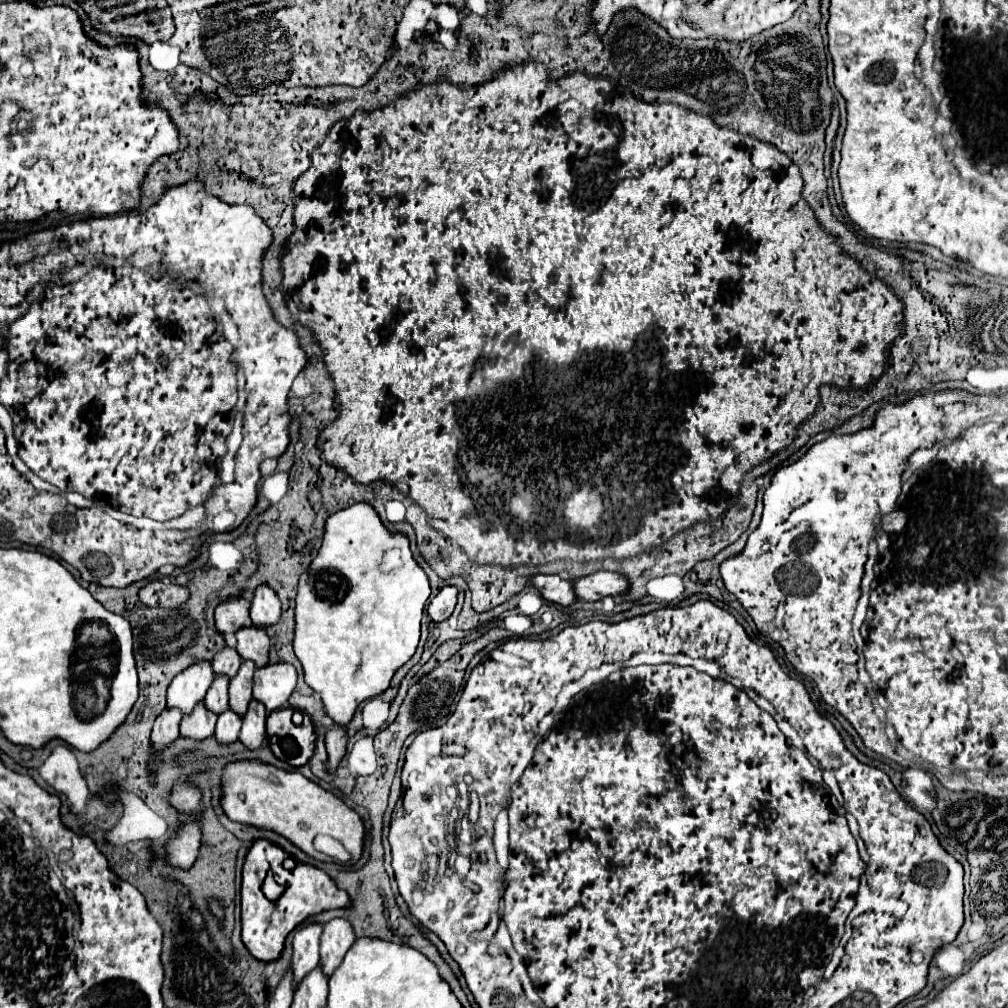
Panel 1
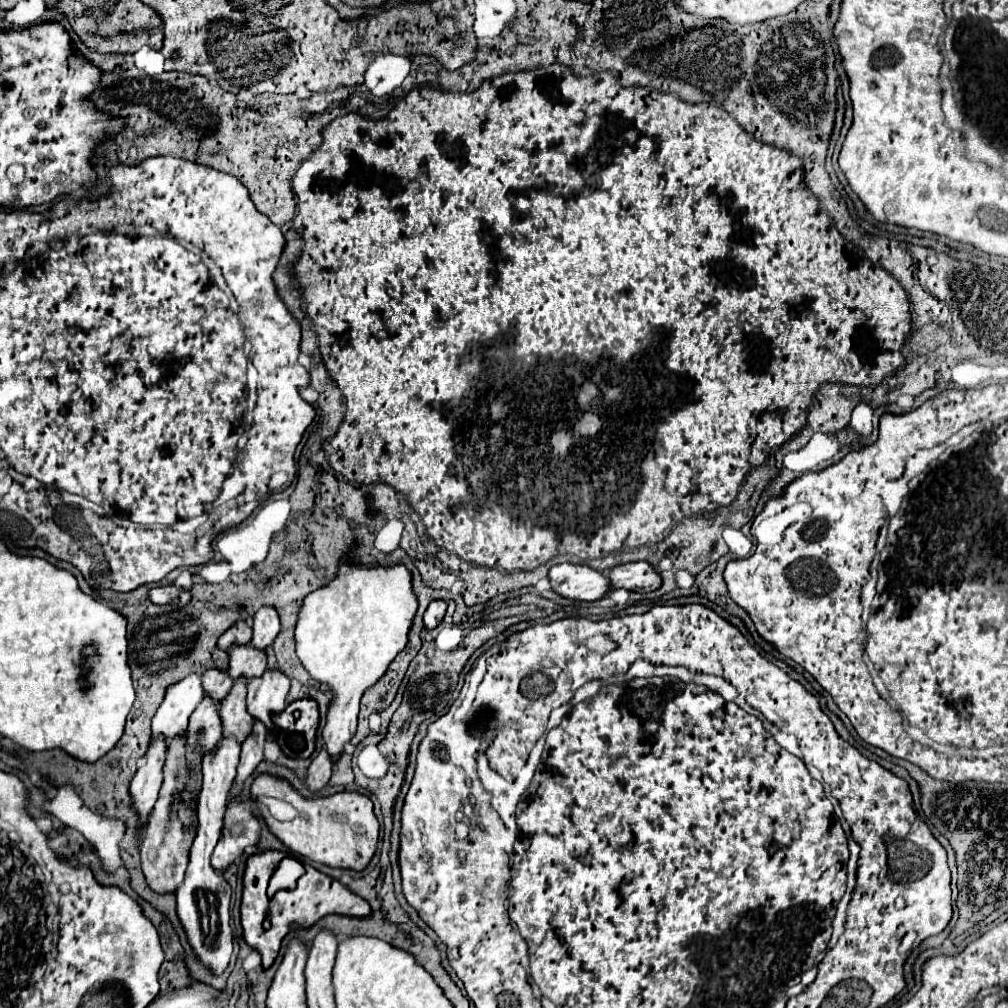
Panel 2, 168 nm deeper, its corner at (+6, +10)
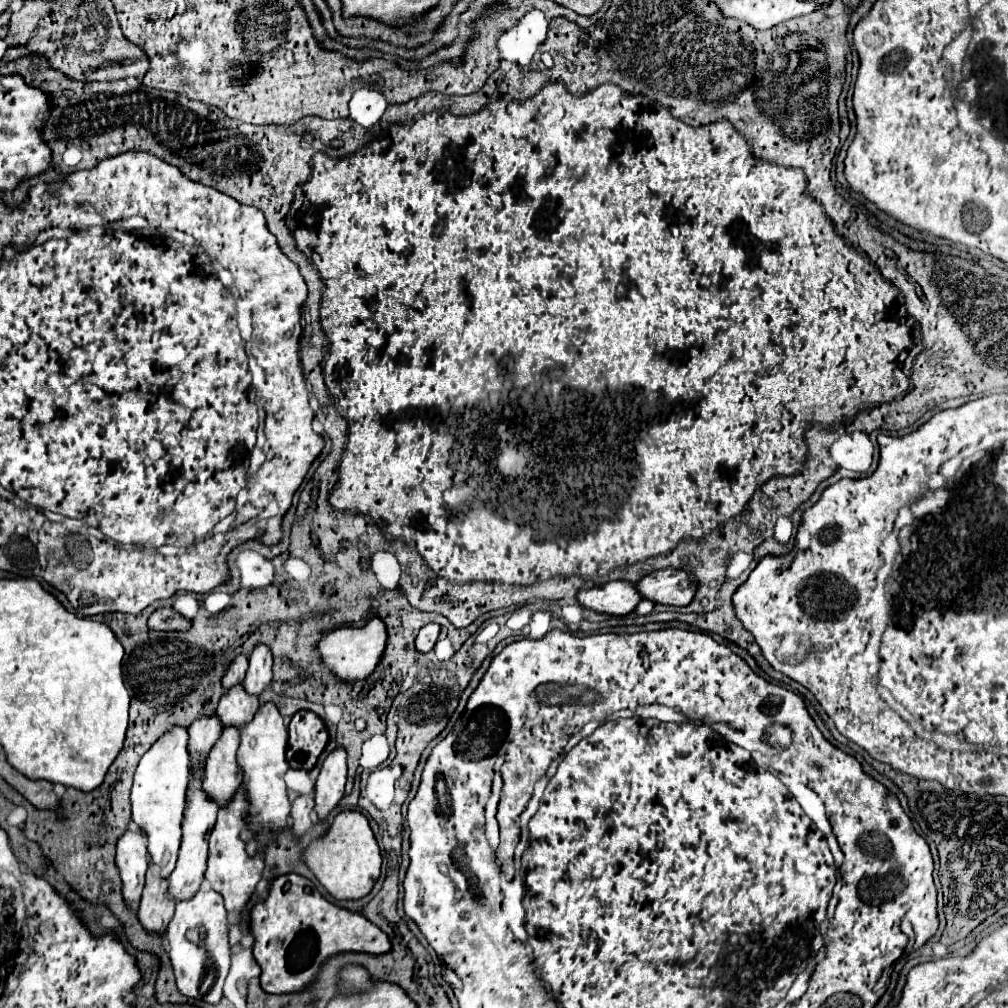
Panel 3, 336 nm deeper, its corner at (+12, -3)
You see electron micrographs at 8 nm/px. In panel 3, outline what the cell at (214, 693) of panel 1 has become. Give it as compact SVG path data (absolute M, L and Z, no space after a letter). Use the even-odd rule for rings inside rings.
M198 762L190 772L190 782L186 790L186 808L184 808L184 818L182 818L182 842L180 842L176 868L170 874L170 886L168 886L168 892L176 900L188 900L192 892L198 892L204 880L206 856L208 856L208 834L212 830L212 824L216 822L216 812L220 808L216 800L208 792L204 792L202 782L204 782L204 762Z

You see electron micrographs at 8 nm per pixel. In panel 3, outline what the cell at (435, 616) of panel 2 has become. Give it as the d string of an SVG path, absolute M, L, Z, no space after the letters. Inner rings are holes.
M430 622L430 624L422 626L420 632L418 632L418 636L416 636L416 648L418 648L420 652L432 650L434 644L436 644L436 640L438 640L438 634L440 634L440 626L438 626L438 624Z

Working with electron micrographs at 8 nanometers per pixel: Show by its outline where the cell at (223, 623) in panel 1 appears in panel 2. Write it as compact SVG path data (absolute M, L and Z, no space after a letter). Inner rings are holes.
M238 621L234 627L230 627L220 639L218 639L218 647L222 651L230 651L230 647L234 643L250 643L252 639L252 629L248 627L248 623Z

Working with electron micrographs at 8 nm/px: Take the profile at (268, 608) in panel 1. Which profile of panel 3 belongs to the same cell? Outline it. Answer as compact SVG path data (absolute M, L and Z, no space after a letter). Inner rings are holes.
M256 644L250 654L250 666L244 678L244 688L258 696L270 680L272 680L272 652L266 644Z

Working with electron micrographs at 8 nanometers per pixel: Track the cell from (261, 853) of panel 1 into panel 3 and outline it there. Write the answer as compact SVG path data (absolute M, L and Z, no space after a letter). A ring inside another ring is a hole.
M286 874L278 876L270 882L266 898L260 898L254 902L250 910L250 932L254 936L254 958L262 968L260 974L260 986L264 992L270 994L284 994L284 992L300 992L304 990L306 984L312 982L314 974L318 972L318 966L332 954L336 952L370 952L370 954L384 954L390 950L390 940L388 936L374 926L370 920L366 920L360 914L360 948L356 948L356 936L358 936L358 918L356 912L350 912L346 908L340 908L326 898L322 898L318 892L304 894L300 888L292 886L286 888Z

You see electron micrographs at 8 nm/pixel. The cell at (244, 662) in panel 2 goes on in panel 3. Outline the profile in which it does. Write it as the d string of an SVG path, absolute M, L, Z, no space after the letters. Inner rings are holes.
M236 684L236 686L232 686L232 688L228 688L224 692L224 696L218 702L216 712L218 712L220 720L222 720L222 726L224 724L242 726L248 720L252 720L258 706L260 706L258 696L248 694L242 684Z

